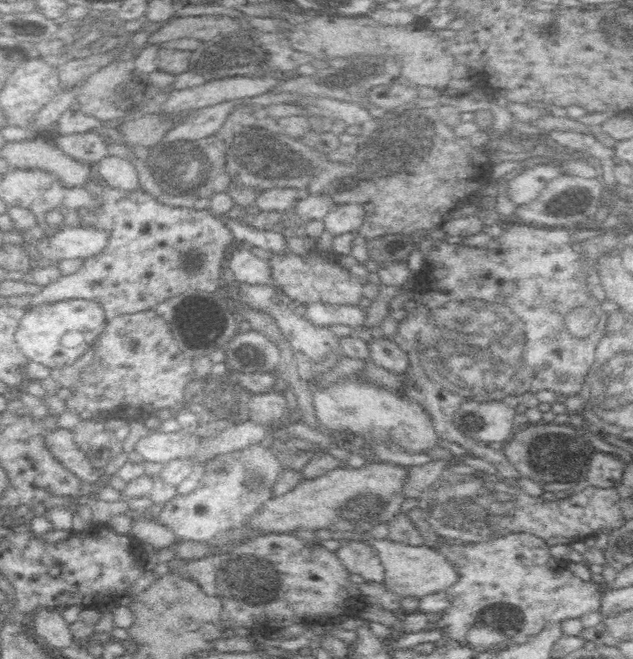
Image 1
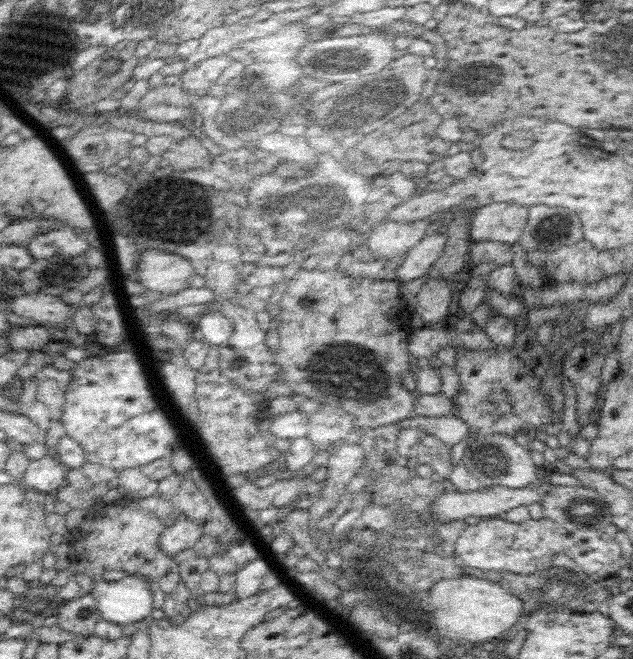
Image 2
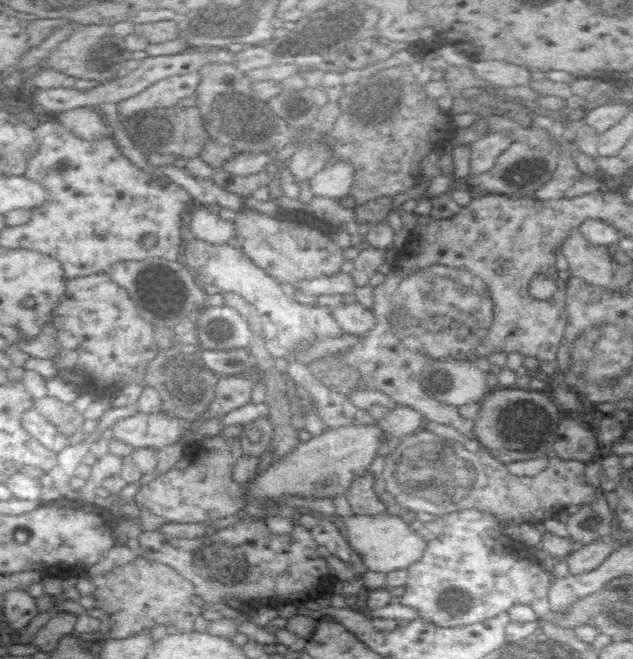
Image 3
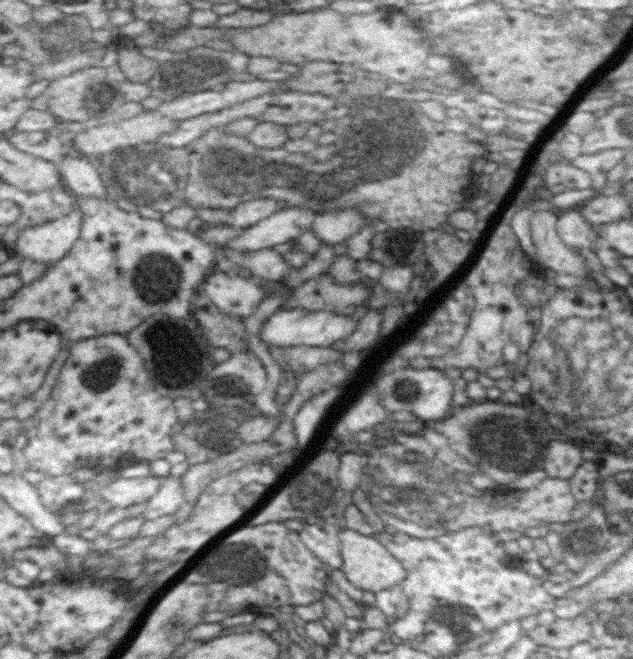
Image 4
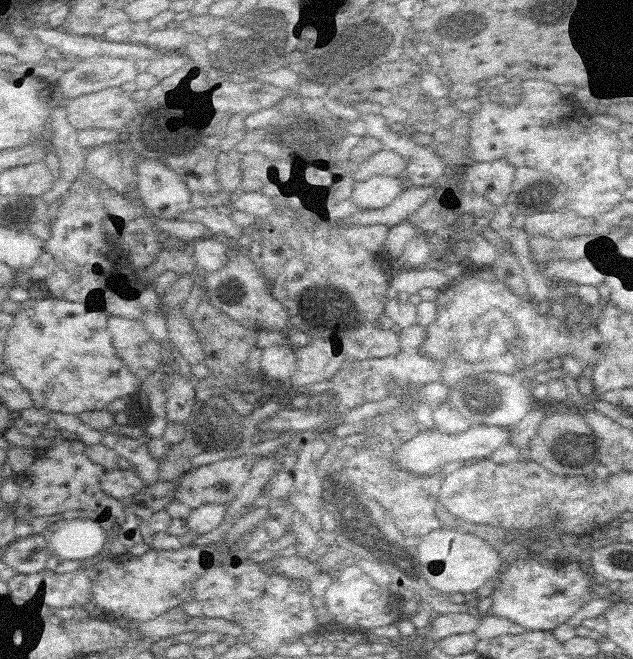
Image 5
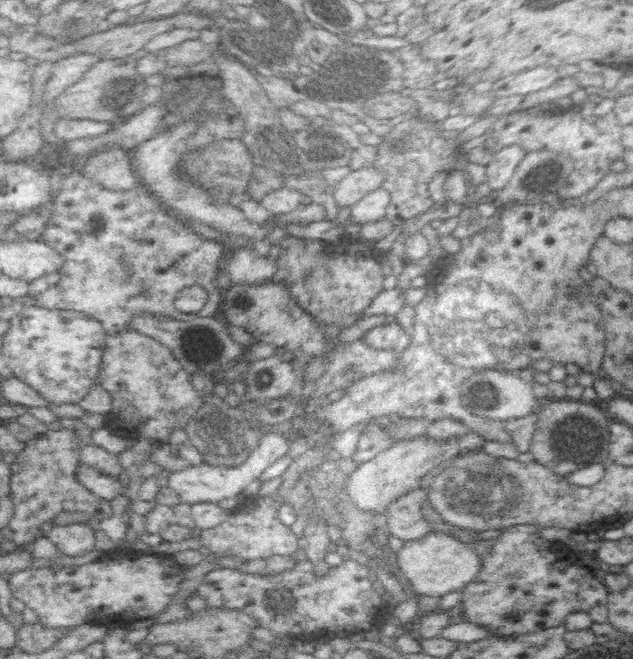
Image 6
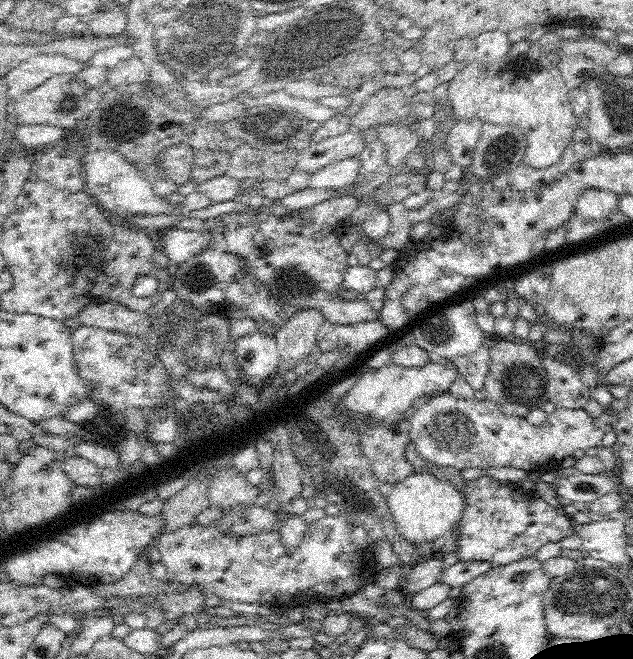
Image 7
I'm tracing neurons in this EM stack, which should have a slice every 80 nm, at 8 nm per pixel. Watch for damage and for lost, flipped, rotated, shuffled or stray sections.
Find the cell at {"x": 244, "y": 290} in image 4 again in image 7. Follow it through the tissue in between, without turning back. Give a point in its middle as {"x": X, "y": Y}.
{"x": 182, "y": 245}

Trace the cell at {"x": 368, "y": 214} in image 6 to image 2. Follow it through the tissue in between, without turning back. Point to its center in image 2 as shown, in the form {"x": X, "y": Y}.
{"x": 389, "y": 240}

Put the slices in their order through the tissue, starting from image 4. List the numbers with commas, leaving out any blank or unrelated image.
4, 1, 3, 6, 7, 5, 2

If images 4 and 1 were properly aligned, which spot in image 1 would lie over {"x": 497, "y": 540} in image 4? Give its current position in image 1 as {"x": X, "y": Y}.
{"x": 546, "y": 542}

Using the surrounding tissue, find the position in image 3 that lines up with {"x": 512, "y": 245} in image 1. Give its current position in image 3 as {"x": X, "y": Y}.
{"x": 479, "y": 210}

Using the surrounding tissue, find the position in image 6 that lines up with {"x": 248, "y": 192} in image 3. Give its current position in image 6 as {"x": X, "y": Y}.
{"x": 293, "y": 229}

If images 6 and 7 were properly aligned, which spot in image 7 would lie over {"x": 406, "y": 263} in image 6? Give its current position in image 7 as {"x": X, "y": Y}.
{"x": 368, "y": 242}

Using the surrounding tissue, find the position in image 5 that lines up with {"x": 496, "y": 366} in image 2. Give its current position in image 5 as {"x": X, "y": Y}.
{"x": 485, "y": 305}

